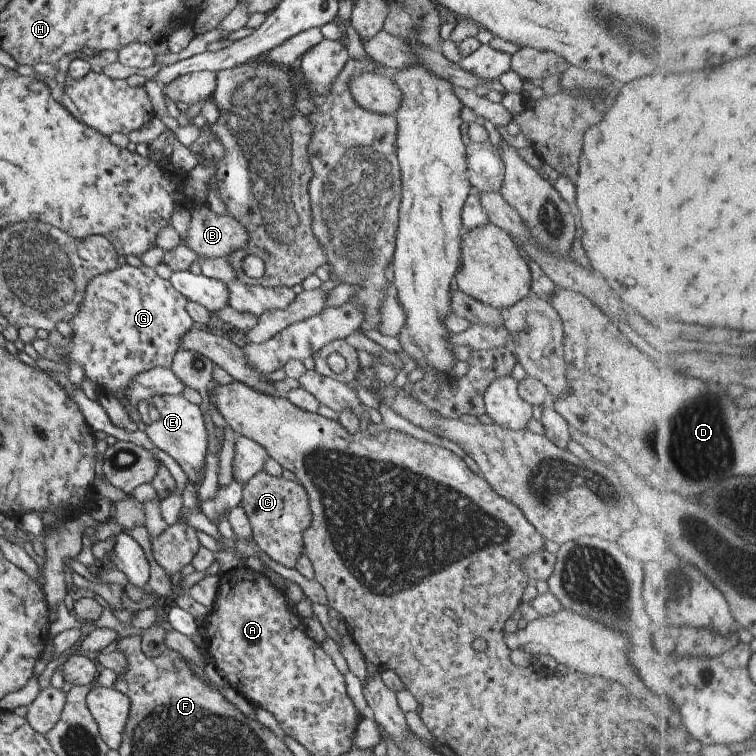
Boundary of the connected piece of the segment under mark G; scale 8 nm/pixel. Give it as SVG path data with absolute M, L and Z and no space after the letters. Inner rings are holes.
M121 265L88 281L84 299L69 324L63 320L55 323L55 329L62 336L60 348L51 346L47 339L35 338L31 345L41 358L57 363L67 364L59 359L66 352L69 362L74 361L84 369L83 378L95 382L99 392L110 390L137 424L144 415L139 405L133 411L126 408L124 388L140 372L153 367L170 368L181 335L193 326L186 302L154 269L145 265Z

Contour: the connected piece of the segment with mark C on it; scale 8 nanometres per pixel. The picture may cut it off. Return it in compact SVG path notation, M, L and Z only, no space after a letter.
M259 471L244 482L240 503L249 521L252 539L258 548L277 564L293 568L297 558L304 553L302 534L312 517L305 489L294 481Z

